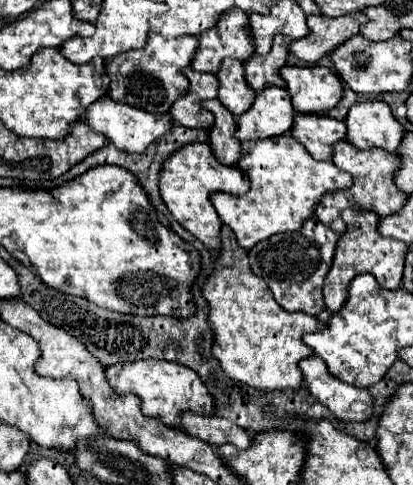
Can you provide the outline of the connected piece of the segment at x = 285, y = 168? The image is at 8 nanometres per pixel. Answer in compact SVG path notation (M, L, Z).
M291 134L243 142L241 154L237 168L247 174L251 190L243 196L215 192L211 194L211 204L219 218L235 232L239 246L245 250L273 234L299 230L303 222L313 216L315 206L325 192L351 186L351 174L339 170L333 162L319 162L311 158L311 154L307 154L307 150Z

